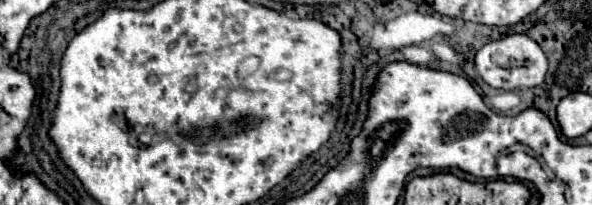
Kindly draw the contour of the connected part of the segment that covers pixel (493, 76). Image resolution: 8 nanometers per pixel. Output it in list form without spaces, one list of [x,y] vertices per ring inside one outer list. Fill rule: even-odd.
[[[511,34],[503,40],[491,42],[483,46],[475,56],[475,68],[479,76],[493,88],[501,90],[513,90],[519,86],[533,88],[545,82],[547,75],[547,57],[543,50],[525,34]]]

